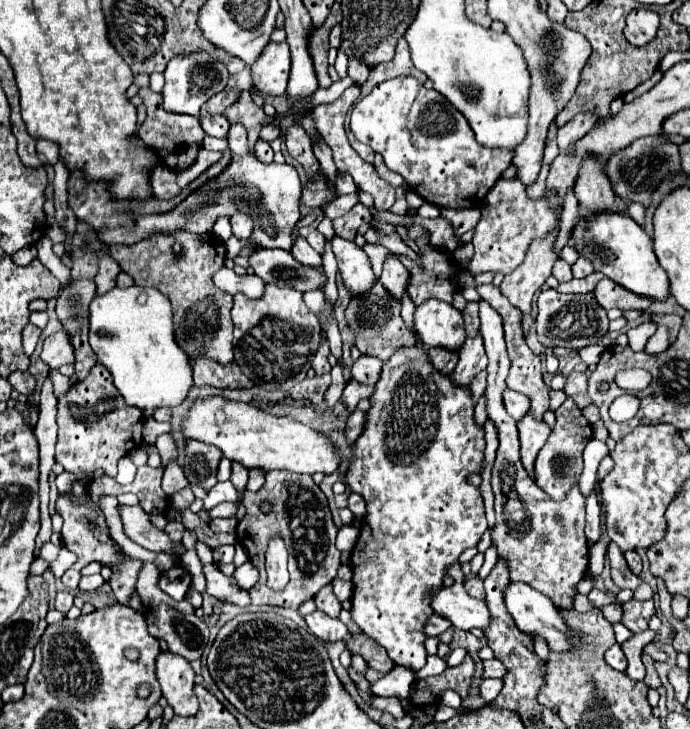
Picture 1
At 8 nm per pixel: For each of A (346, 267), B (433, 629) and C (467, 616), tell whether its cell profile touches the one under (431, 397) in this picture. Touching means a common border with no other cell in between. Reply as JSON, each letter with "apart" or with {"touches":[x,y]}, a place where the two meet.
{"A":"apart","B":{"touches":[425,625]},"C":{"touches":[434,598]}}

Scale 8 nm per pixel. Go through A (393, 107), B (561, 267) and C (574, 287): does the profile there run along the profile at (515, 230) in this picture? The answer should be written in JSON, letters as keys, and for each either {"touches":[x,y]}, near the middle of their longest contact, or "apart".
{"A":{"touches":[489,190]},"B":"apart","C":"apart"}

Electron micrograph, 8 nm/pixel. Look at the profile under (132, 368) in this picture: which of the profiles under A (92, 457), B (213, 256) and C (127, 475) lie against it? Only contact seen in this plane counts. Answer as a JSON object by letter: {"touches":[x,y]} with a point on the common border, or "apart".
{"A":{"touches":[119,390]},"B":{"touches":[171,318]},"C":"apart"}

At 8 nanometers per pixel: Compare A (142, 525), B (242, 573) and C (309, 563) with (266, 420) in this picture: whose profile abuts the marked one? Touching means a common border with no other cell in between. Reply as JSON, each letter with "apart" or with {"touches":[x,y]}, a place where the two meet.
{"A":"apart","B":"apart","C":{"touches":[290,471]}}

